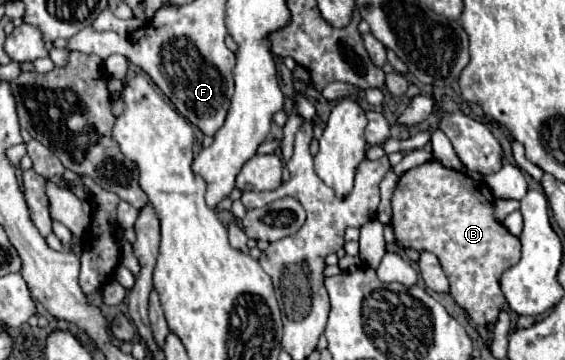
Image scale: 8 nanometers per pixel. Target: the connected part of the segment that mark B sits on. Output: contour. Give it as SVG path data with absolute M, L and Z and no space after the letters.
M431 159L415 169L409 169L399 177L397 189L393 193L393 231L399 247L411 247L415 251L431 251L441 261L441 267L451 285L451 297L459 307L463 307L477 327L489 327L497 321L499 311L505 305L505 295L499 287L499 277L505 269L513 267L521 257L521 241L511 235L503 223L493 217L493 193L489 187L475 185L465 173L447 169L439 161Z

